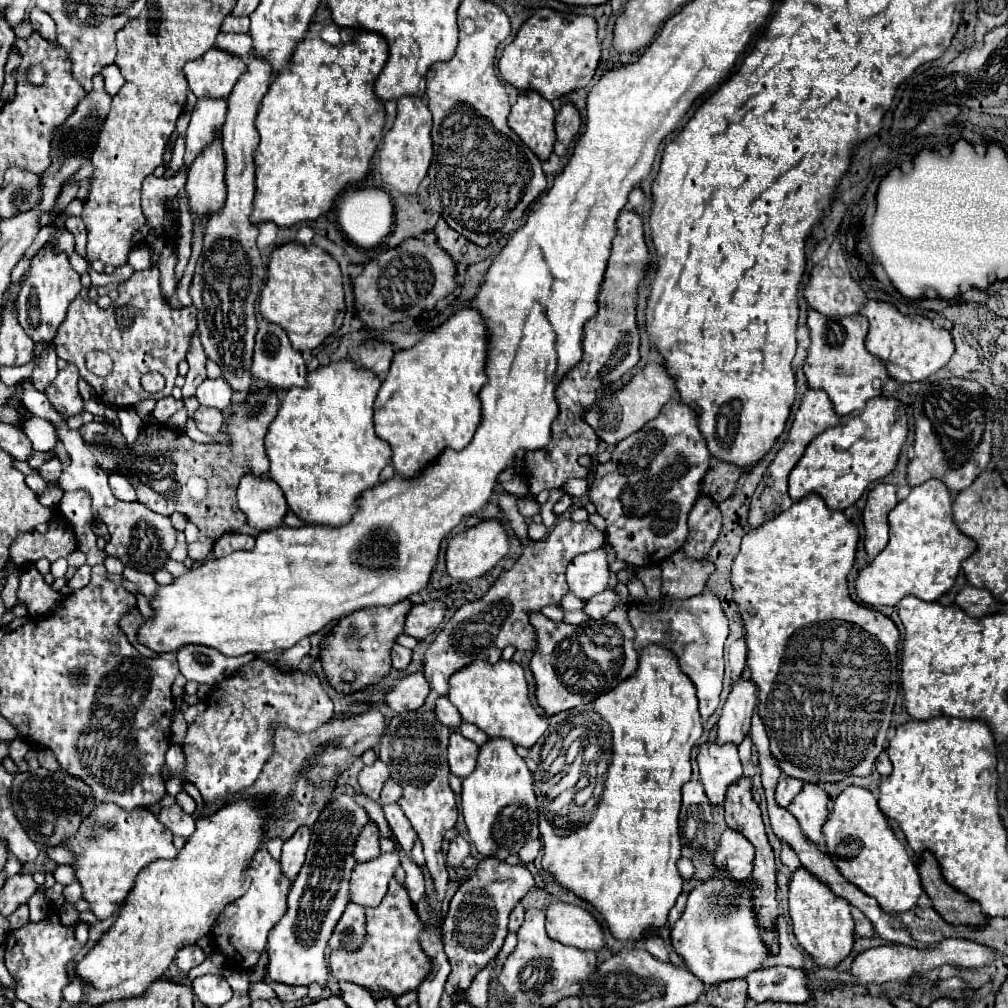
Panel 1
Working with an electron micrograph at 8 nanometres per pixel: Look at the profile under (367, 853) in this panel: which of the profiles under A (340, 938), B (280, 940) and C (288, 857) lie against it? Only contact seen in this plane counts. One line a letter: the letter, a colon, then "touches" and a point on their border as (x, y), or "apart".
A: apart
B: touches (355, 842)
C: apart

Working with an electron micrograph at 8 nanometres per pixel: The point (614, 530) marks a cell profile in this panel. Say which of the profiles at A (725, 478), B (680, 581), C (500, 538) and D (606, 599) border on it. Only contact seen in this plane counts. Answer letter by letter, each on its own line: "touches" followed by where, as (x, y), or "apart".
A: touches (703, 477)
B: touches (669, 555)
C: apart
D: apart

